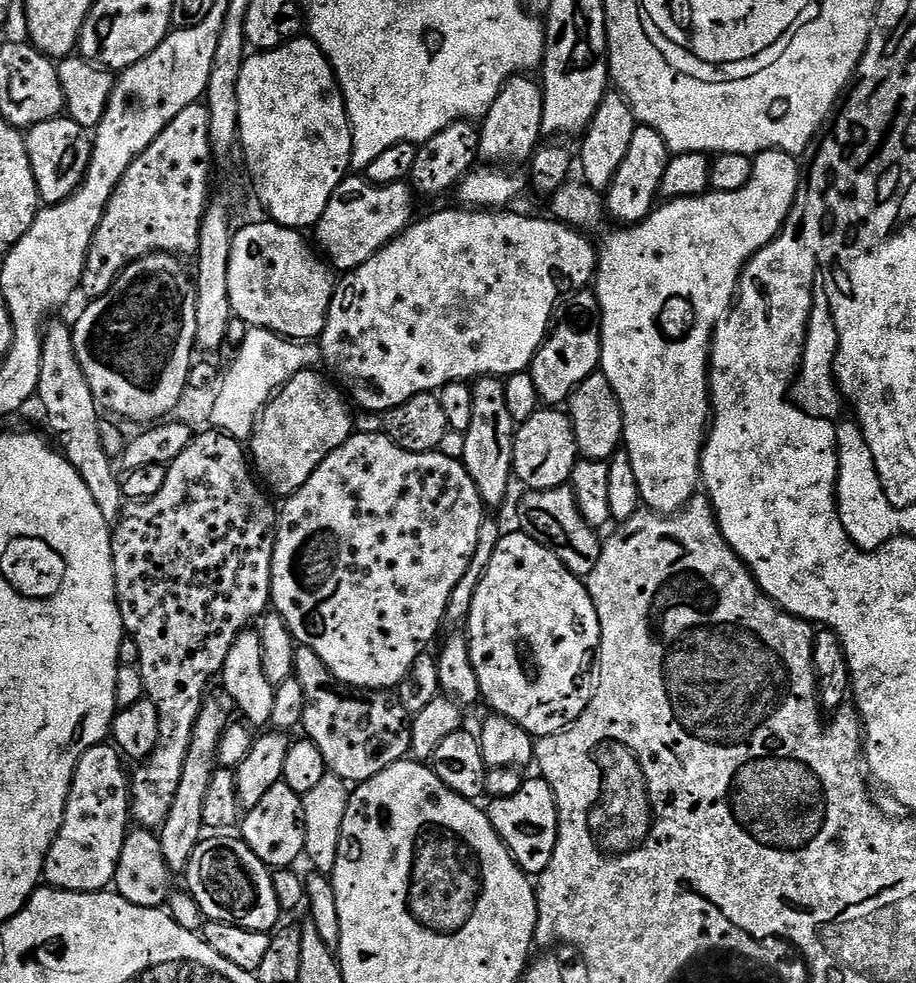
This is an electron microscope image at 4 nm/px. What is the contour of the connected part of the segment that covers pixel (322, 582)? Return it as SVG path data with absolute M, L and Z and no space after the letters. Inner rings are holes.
M383 431L360 432L348 437L338 450L331 452L310 474L306 486L292 493L283 501L278 512L276 526L276 545L272 555L272 599L271 607L286 622L292 631L297 645L314 650L322 658L335 680L349 684L351 688L363 688L369 692L396 690L403 679L410 674L415 660L429 651L428 643L440 632L440 624L445 623L447 606L454 588L461 582L463 575L478 550L478 536L486 519L486 505L480 491L474 486L470 474L460 460L445 456L443 452L411 452L402 450Z

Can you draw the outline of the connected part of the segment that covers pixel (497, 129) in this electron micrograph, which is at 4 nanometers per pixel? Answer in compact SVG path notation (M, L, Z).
M517 74L504 83L494 106L484 115L480 128L480 160L492 166L508 166L511 160L527 161L542 140L544 90L539 79Z

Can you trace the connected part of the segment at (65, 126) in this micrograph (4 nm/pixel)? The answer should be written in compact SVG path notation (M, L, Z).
M57 118L27 129L24 141L41 205L61 204L74 195L90 166L94 140L89 129L78 126L71 118Z

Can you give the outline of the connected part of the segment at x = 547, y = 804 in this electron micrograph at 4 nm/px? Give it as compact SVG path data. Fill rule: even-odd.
M542 778L535 779L525 779L518 794L510 794L510 798L501 800L493 799L492 805L486 808L488 820L516 859L517 866L532 878L539 877L550 866L550 858L554 858L558 842L558 810L554 790Z

